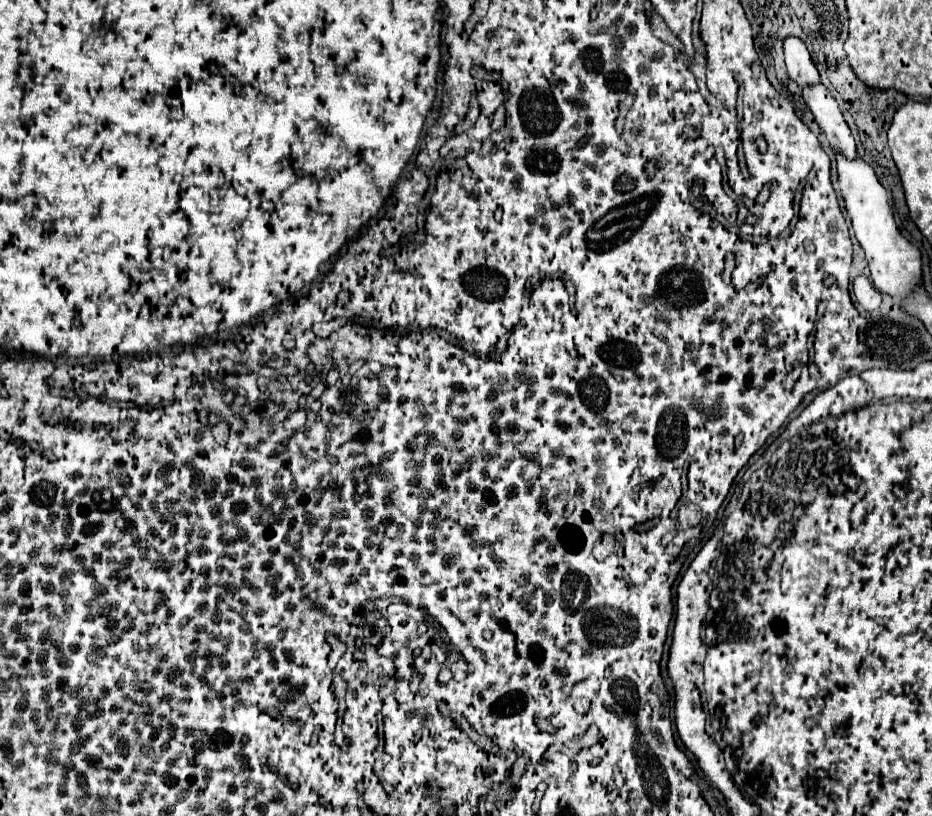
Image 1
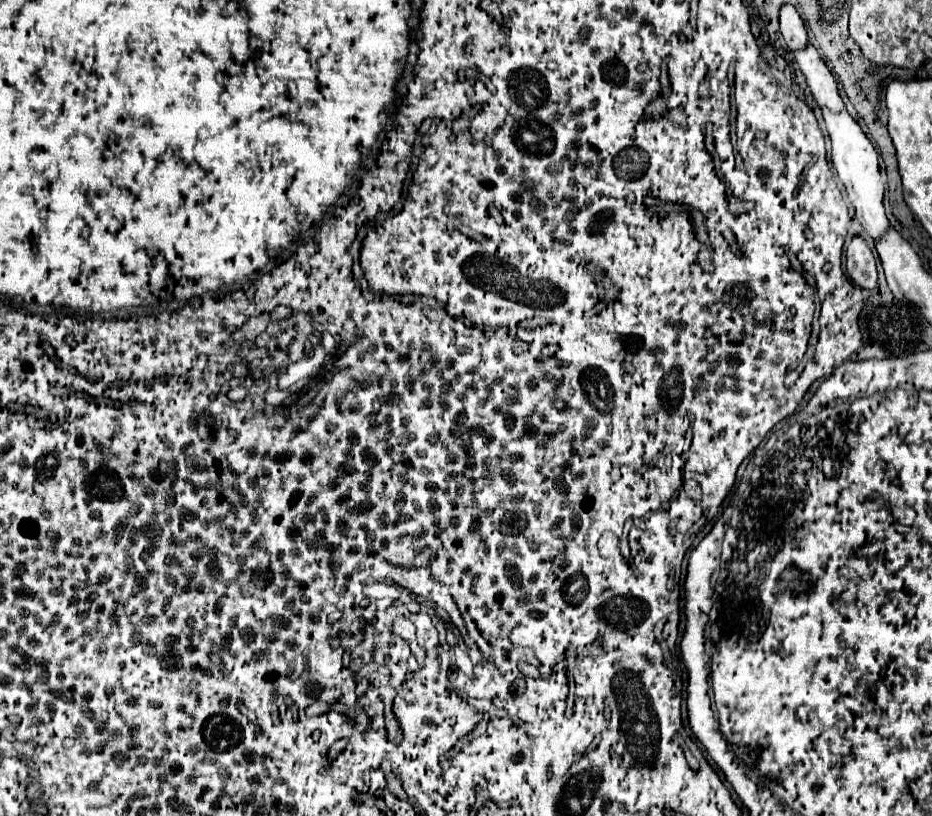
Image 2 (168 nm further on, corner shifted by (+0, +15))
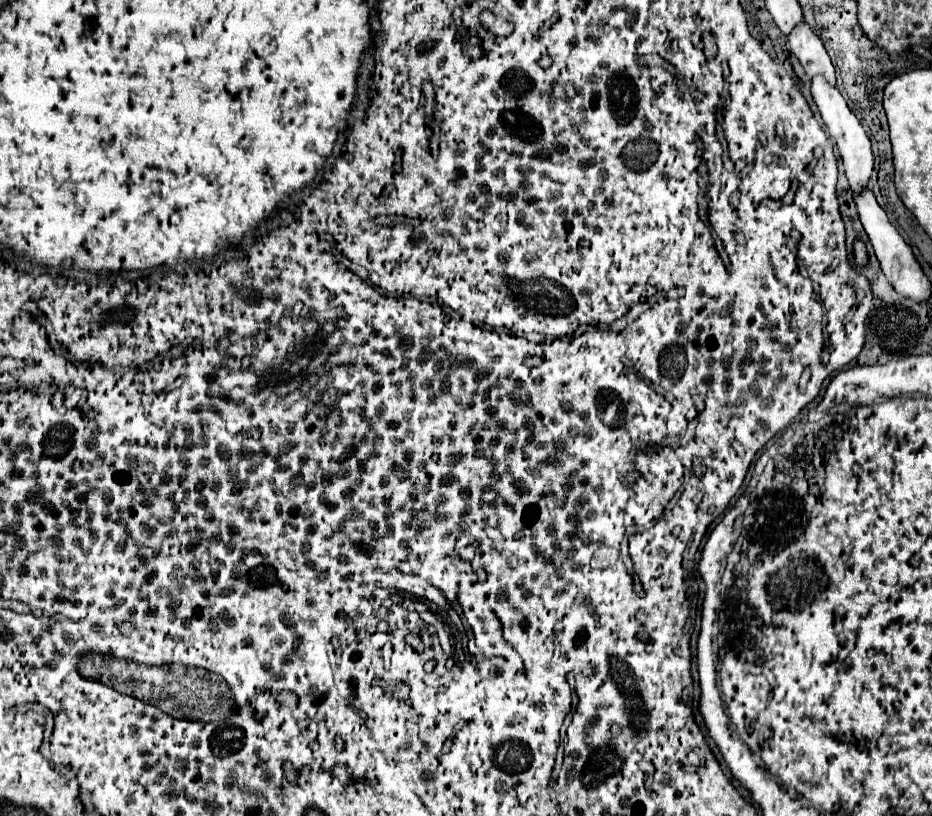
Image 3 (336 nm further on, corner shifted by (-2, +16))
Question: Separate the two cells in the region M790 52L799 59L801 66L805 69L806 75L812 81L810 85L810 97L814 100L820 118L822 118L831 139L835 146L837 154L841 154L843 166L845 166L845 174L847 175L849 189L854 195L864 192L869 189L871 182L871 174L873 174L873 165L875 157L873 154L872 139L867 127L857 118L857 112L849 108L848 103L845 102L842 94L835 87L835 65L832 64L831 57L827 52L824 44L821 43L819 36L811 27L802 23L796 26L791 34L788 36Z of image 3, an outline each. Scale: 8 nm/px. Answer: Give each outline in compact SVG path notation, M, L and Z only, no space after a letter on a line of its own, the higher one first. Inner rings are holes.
M802 23L796 26L788 36L790 52L799 59L801 66L805 69L809 80L814 76L821 76L830 85L836 84L835 65L819 36L811 27Z
M819 75L814 76L811 81L811 93L809 96L814 100L818 108L820 118L822 118L827 127L825 131L828 133L832 144L834 144L836 153L841 154L849 189L851 193L858 195L858 193L869 189L871 174L874 171L875 157L873 157L874 154L871 149L873 141L870 133L867 131L867 127L857 118L857 112L849 108L848 103L845 102L845 99L835 85L826 83L826 79Z

